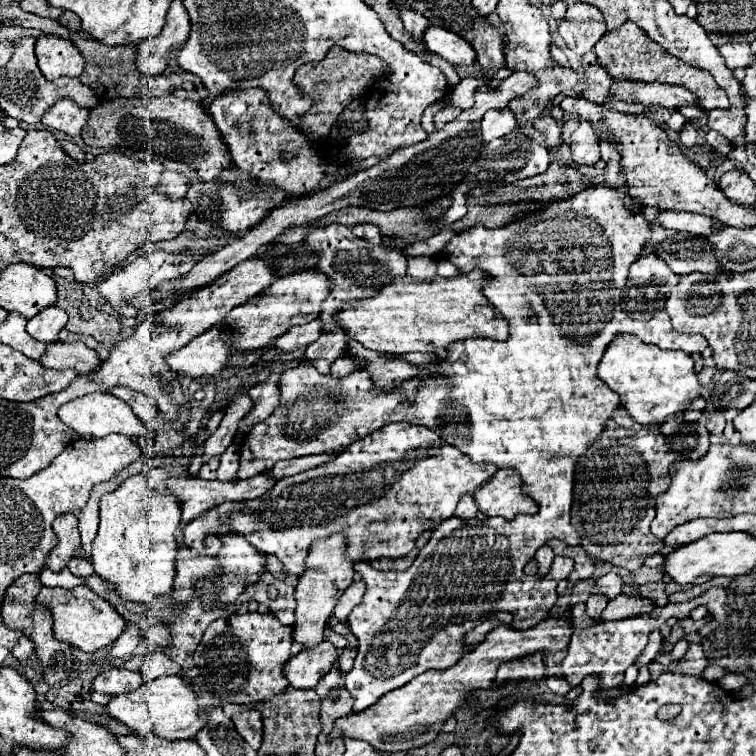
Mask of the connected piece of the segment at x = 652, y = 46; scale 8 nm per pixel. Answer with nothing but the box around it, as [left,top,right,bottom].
[594,23,730,111]

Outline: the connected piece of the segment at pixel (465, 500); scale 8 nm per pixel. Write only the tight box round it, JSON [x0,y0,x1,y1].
[454,495,478,521]

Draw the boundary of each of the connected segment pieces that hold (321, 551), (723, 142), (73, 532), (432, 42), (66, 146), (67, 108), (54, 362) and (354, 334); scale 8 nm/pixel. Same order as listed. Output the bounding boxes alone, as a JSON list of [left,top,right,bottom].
[[292,535,354,649],[706,131,734,155],[46,513,82,571],[424,27,476,65],[58,139,84,163],[42,99,90,135],[40,343,98,375],[336,271,508,353]]

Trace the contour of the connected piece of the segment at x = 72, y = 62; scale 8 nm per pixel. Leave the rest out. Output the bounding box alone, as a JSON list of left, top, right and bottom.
[36,35,84,81]

